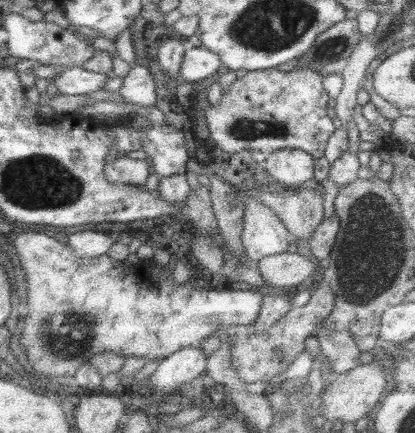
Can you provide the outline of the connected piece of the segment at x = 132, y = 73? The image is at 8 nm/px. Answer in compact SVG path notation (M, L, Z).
M132 65L121 78L121 85L117 93L128 104L151 107L156 100L156 86L146 67Z

